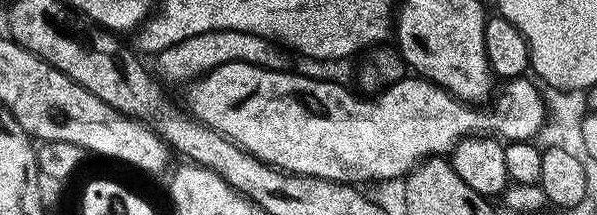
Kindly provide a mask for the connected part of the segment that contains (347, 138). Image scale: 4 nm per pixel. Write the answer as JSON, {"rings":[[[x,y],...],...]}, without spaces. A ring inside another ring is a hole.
{"rings":[[[229,61],[186,85],[186,111],[274,168],[296,176],[320,176],[323,180],[352,186],[362,185],[362,180],[382,182],[406,177],[416,164],[450,153],[464,137],[482,134],[503,142],[534,141],[544,131],[548,119],[540,85],[530,84],[527,78],[508,79],[503,93],[494,97],[491,112],[486,112],[483,106],[464,102],[447,89],[422,78],[400,78],[388,83],[376,100],[366,100],[363,96],[354,96],[335,80],[314,80],[311,76],[294,76],[293,73],[291,70],[272,72],[245,61]]]}

